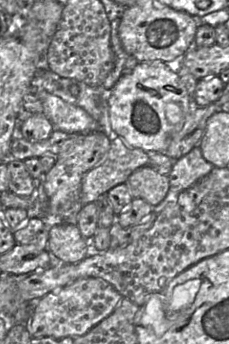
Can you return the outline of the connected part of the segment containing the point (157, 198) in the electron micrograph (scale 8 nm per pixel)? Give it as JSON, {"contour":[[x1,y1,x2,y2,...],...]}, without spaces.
{"contour":[[150,165,134,170,125,182,133,198,145,200,152,206,164,200,169,190,169,178]]}

